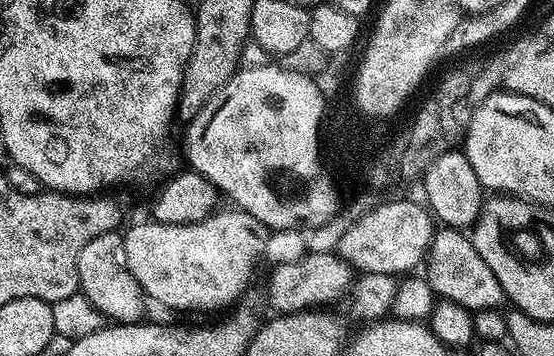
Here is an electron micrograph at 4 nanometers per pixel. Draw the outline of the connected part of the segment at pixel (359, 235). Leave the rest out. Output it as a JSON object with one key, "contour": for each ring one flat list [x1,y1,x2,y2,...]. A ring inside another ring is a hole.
{"contour":[[396,199,393,203,382,201,372,213,350,225,334,251,357,272,369,271,400,277,425,262,434,234,432,223,434,219,427,206,419,207,408,199]]}

